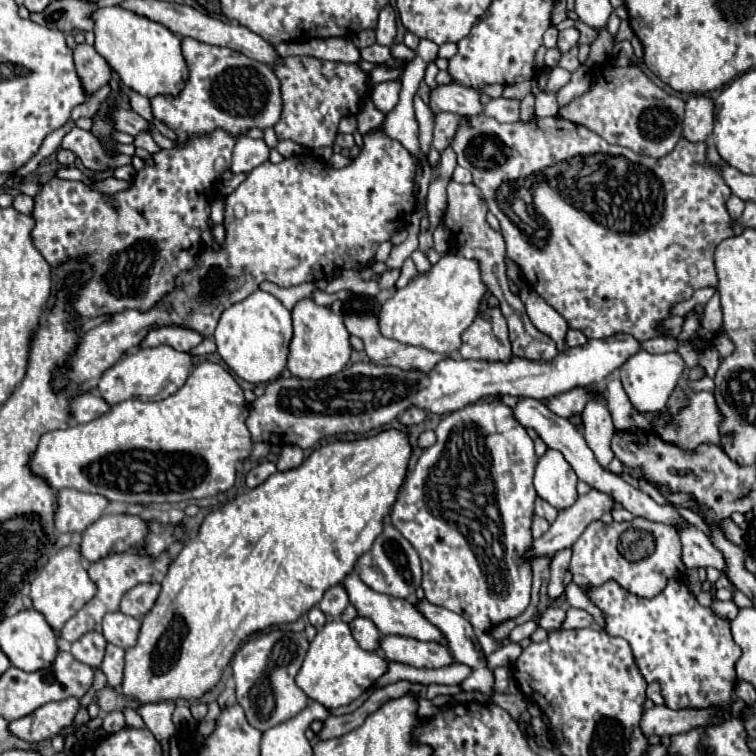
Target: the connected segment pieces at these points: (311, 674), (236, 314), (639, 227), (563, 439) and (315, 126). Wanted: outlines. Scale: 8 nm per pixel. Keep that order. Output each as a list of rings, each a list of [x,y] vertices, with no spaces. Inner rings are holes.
[[[328,620],[324,628],[310,642],[304,664],[296,676],[296,684],[326,708],[348,706],[354,702],[378,676],[386,672],[386,660],[374,652],[366,652],[352,638],[352,632],[342,620]]]
[[[262,290],[252,292],[246,300],[236,302],[228,310],[224,310],[214,332],[214,342],[222,360],[242,380],[252,384],[266,384],[280,376],[280,372],[286,368],[290,338],[292,338],[290,310],[286,310],[278,298]]]
[[[472,116],[468,124],[460,126],[452,144],[454,152],[458,154],[458,164],[468,168],[472,172],[474,184],[482,190],[486,196],[488,210],[498,218],[502,236],[506,240],[506,254],[512,258],[524,274],[524,280],[568,322],[570,328],[584,332],[588,338],[608,338],[618,332],[632,334],[636,340],[644,342],[658,332],[654,330],[654,324],[668,318],[670,306],[676,302],[682,302],[694,294],[694,290],[704,288],[704,286],[714,286],[716,270],[714,270],[714,250],[716,246],[724,240],[734,236],[732,232],[732,218],[726,210],[726,200],[732,196],[732,190],[726,186],[724,178],[720,178],[720,170],[712,166],[706,158],[708,144],[706,142],[688,142],[686,138],[680,138],[676,148],[666,154],[664,158],[650,158],[632,152],[630,148],[624,146],[614,146],[608,144],[604,138],[600,138],[596,132],[568,122],[564,118],[552,116],[552,118],[534,118],[526,124],[514,122],[514,124],[502,124],[494,118],[488,116]],[[522,188],[528,188],[530,198],[522,198]]]
[[[524,398],[524,400],[520,400],[520,402],[516,404],[514,416],[516,416],[516,420],[518,420],[524,428],[534,428],[534,430],[538,432],[538,436],[540,436],[550,448],[560,450],[560,452],[564,454],[564,458],[568,460],[568,464],[574,468],[574,472],[578,474],[580,480],[584,480],[590,488],[594,488],[594,490],[598,490],[598,492],[602,492],[602,494],[608,494],[614,502],[622,504],[622,506],[624,506],[628,512],[632,512],[634,516],[646,518],[646,520],[650,520],[650,522],[660,522],[660,524],[672,526],[672,528],[676,528],[678,532],[688,524],[686,518],[680,516],[674,506],[656,504],[648,494],[636,490],[636,488],[630,486],[626,480],[622,480],[620,474],[602,468],[602,466],[596,462],[592,450],[588,448],[588,444],[586,444],[582,432],[580,432],[578,428],[574,428],[574,426],[568,422],[568,418],[560,418],[560,416],[556,416],[554,412],[550,412],[544,402],[534,400],[534,398]]]
[[[288,56],[280,58],[272,66],[282,84],[284,110],[280,122],[274,126],[278,140],[294,140],[308,148],[332,146],[338,134],[338,122],[342,116],[358,114],[364,100],[370,98],[370,84],[364,70],[356,64],[328,62],[312,56]]]

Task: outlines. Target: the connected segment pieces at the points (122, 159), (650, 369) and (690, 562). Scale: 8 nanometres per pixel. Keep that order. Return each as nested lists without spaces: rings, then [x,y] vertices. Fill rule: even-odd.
[[[72,128],[62,140],[62,148],[72,150],[92,172],[106,172],[110,168],[131,164],[130,156],[110,154],[92,132],[82,128]]]
[[[640,350],[640,352],[632,354],[632,358],[628,358],[620,366],[620,382],[622,382],[626,394],[636,410],[656,414],[666,408],[666,402],[668,402],[672,390],[678,386],[682,372],[684,372],[684,360],[678,352],[650,354],[646,350]]]
[[[688,524],[680,534],[680,542],[682,542],[682,562],[686,568],[714,566],[724,574],[724,556],[720,554],[720,550],[716,550],[716,546],[712,546],[710,538],[696,526]]]

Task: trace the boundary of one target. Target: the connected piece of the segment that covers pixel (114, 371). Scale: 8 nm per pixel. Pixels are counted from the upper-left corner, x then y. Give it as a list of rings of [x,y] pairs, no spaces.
[[[170,346],[136,348],[124,354],[124,358],[120,358],[112,368],[108,368],[102,374],[98,382],[98,390],[108,404],[118,404],[124,400],[134,400],[134,398],[142,402],[154,402],[160,398],[168,398],[176,390],[180,390],[190,370],[192,370],[192,356],[186,352],[176,352]]]

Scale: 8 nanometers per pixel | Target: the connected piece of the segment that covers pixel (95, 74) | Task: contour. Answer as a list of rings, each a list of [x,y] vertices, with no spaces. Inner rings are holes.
[[[78,44],[74,50],[74,62],[88,94],[94,94],[98,88],[108,84],[112,70],[108,62],[94,50],[94,46]]]

